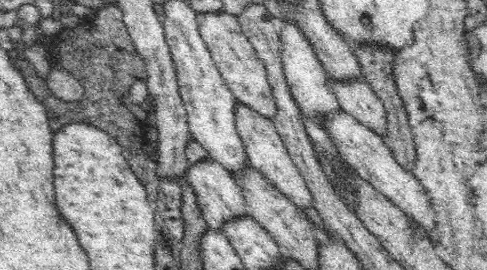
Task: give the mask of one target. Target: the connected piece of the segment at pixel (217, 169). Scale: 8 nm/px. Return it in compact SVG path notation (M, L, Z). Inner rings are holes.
M210 158L200 159L196 163L191 163L187 169L186 178L192 184L195 192L197 205L205 219L205 223L212 230L222 231L223 224L232 217L241 217L247 214L247 204L242 194L242 189L234 179L233 174L225 169L220 163Z

